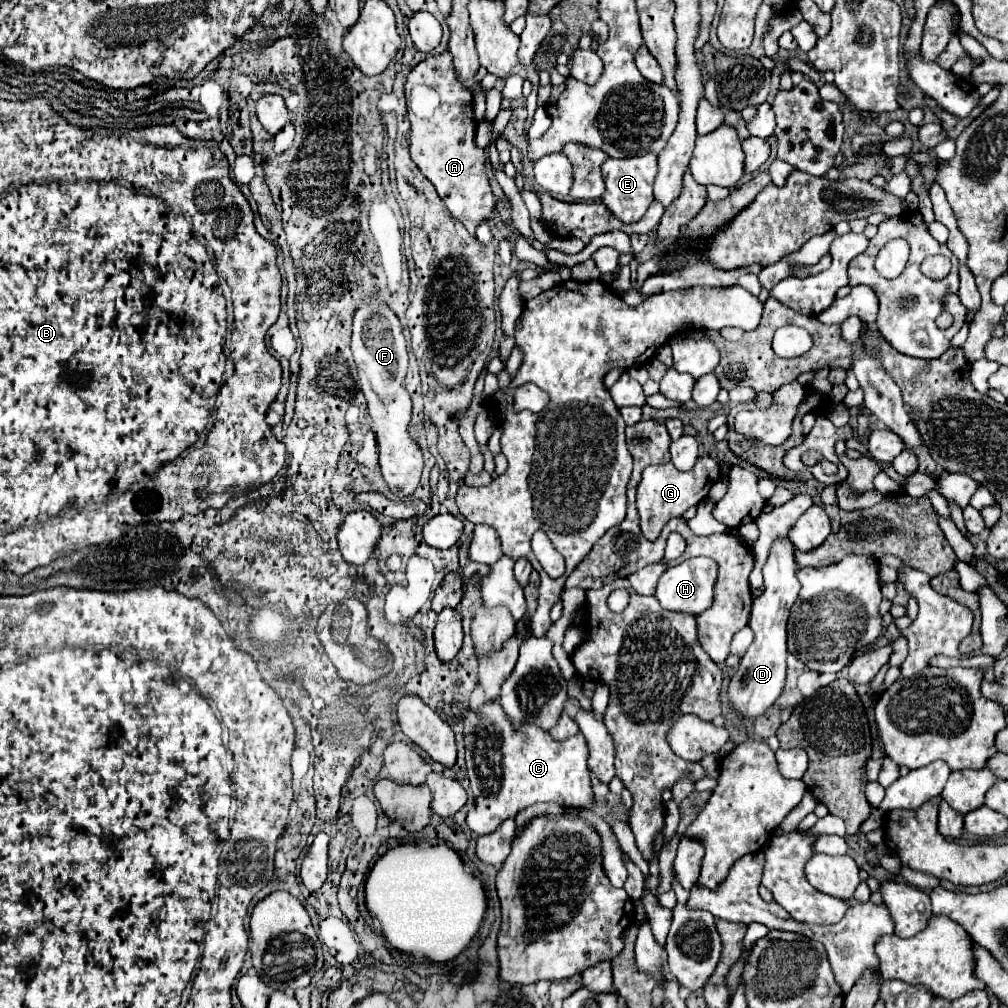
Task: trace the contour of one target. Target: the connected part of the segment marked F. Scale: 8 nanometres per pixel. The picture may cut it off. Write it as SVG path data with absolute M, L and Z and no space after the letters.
M370 298L368 302L362 302L362 306L356 310L352 352L358 366L360 386L368 402L372 432L376 434L382 476L394 496L408 498L418 488L424 462L420 446L408 432L412 420L412 400L404 388L404 376L408 368L406 338L402 334L398 318L384 302L376 302L374 298Z

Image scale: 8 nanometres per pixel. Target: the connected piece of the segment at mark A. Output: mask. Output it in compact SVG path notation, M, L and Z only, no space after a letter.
M442 52L440 56L428 56L424 62L420 62L406 78L404 84L404 96L408 104L408 118L410 118L410 156L414 164L422 170L422 174L436 186L438 196L446 202L450 214L460 220L466 230L474 236L476 226L482 220L488 220L496 212L496 202L484 172L484 164L488 154L480 150L474 142L474 130L476 124L472 120L472 94L456 80L452 56L448 52Z

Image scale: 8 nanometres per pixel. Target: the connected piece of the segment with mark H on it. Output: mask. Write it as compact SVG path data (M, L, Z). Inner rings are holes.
M690 558L682 564L668 568L660 578L656 598L666 610L674 612L688 612L688 614L702 614L706 608L712 606L714 600L714 586L718 580L718 564L710 558Z

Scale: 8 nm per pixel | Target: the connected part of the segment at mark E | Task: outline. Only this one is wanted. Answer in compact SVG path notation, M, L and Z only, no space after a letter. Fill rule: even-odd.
M644 154L644 156L632 156L632 158L608 158L604 162L602 168L602 176L604 176L605 193L602 201L613 215L624 222L638 222L644 212L648 210L648 206L652 204L654 196L652 196L652 184L658 172L658 156L656 154Z

